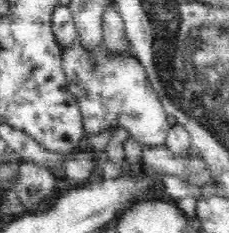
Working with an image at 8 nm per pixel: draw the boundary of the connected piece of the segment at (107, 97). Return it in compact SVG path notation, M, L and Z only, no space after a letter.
M76 41L71 47L63 48L61 58L67 87L79 103L84 135L87 138L114 126L127 129L129 136L139 144L149 147L165 145L171 124L167 121L165 109L161 106L145 69L133 53L112 54L103 44L99 44L97 52L89 53Z

